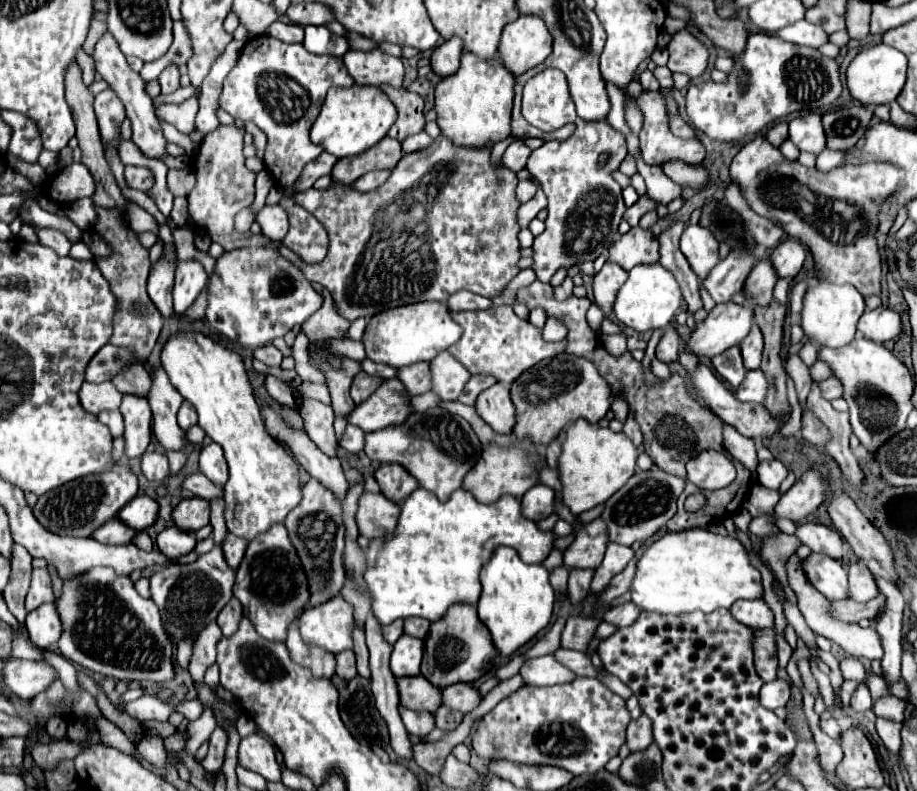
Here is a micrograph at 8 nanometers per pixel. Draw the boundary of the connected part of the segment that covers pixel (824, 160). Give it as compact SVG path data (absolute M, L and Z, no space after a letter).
M825 149L821 155L817 155L817 169L827 173L827 171L839 167L843 163L843 159L845 159L845 153L835 153L835 151Z

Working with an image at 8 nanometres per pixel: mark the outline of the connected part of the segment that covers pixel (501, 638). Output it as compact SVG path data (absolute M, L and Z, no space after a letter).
M499 547L493 551L491 559L481 569L481 597L477 603L479 619L491 631L493 643L501 655L515 653L531 637L535 637L543 627L547 627L553 603L555 589L549 583L551 571L545 565L527 565L519 559L519 553L511 547Z

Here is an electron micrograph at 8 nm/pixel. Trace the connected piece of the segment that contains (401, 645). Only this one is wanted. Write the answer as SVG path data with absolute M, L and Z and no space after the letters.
M401 635L393 645L391 653L391 671L395 677L413 677L419 675L423 659L423 641L411 635Z

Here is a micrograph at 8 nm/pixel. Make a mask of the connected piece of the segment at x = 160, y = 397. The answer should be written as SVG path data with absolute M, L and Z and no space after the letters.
M155 369L151 379L155 381L149 401L153 411L153 433L165 451L183 451L189 445L187 435L177 425L177 411L183 403L183 397L171 385L163 369Z

